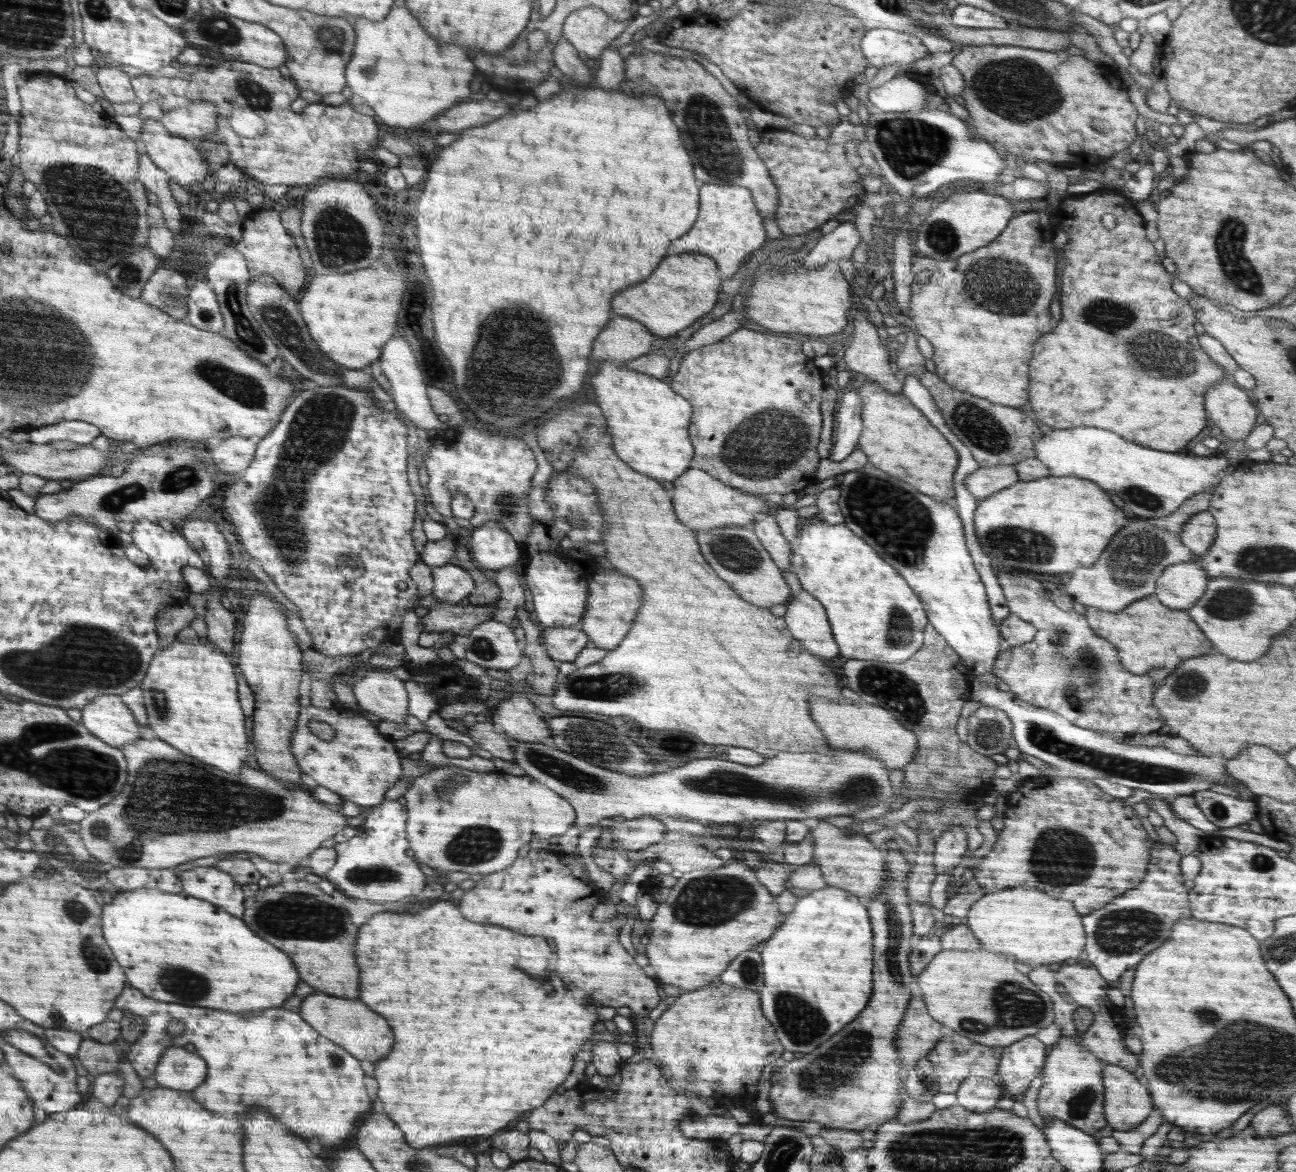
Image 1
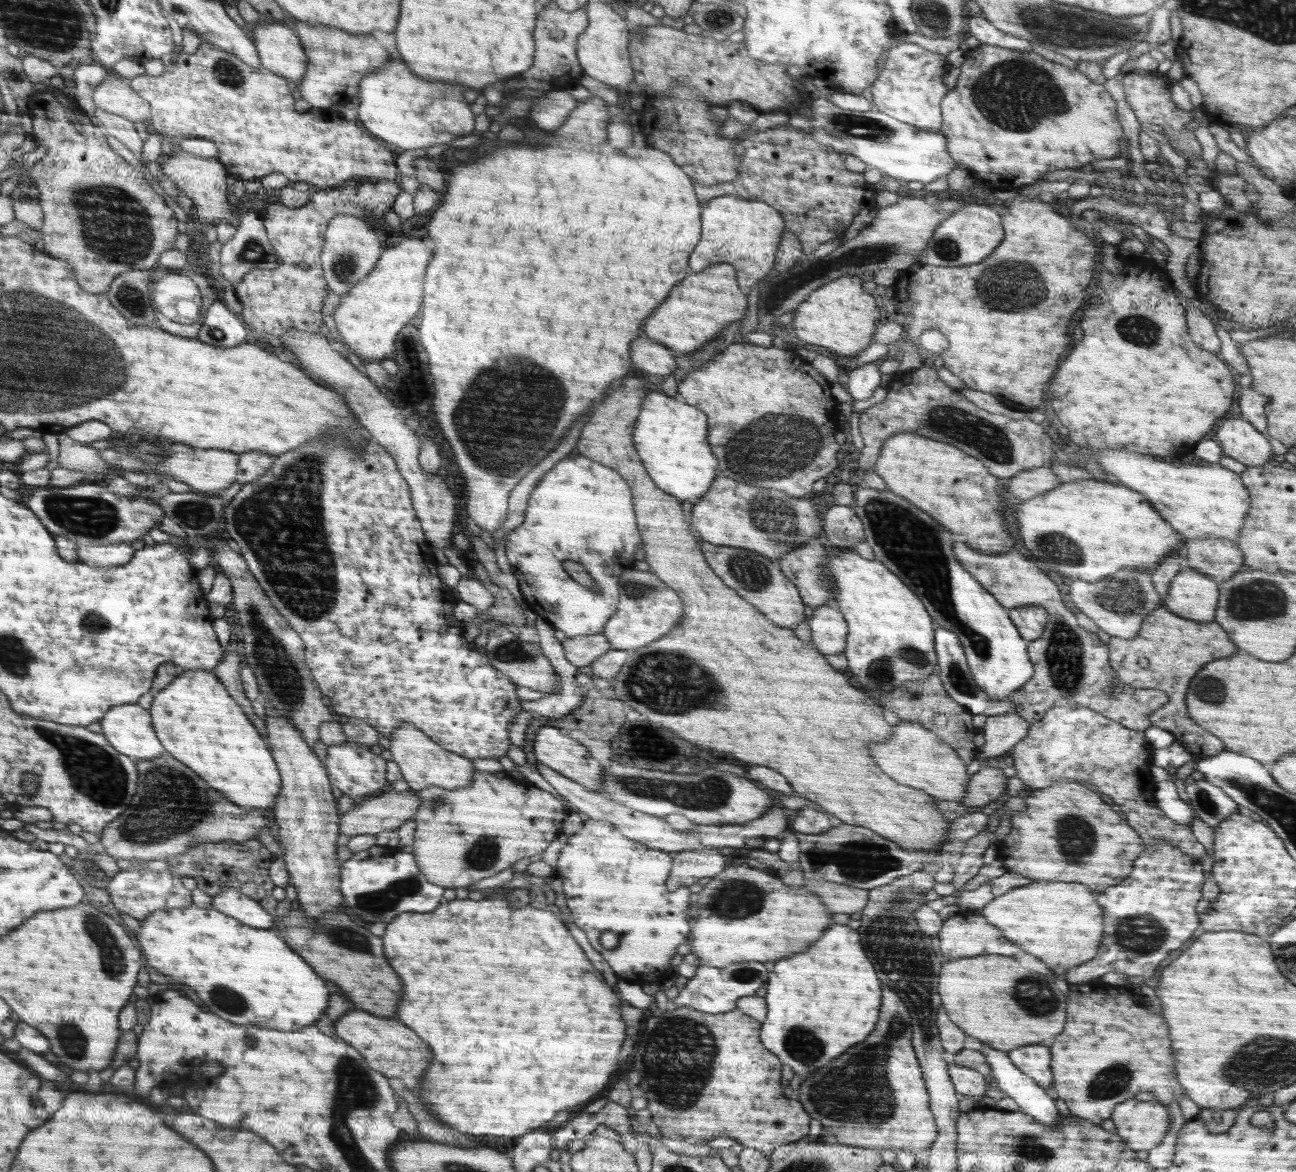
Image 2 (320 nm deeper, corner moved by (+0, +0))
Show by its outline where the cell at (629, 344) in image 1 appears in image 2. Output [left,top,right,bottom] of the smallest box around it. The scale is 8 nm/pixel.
[632,336,678,376]

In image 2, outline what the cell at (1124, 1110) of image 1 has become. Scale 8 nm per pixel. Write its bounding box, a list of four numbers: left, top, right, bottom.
[1110,1100,1171,1150]

